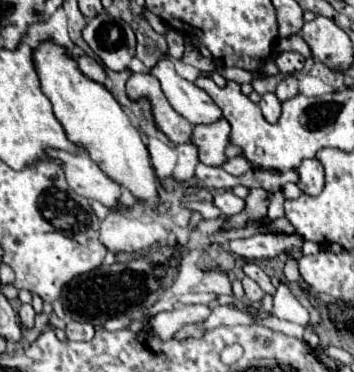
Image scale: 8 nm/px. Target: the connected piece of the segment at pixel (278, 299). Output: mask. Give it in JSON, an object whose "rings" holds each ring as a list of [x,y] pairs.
{"rings":[[[279,283],[275,295],[273,295],[273,311],[275,317],[285,319],[285,321],[293,321],[297,325],[307,327],[309,325],[309,313],[307,309],[293,297],[293,293],[289,291],[287,283]]]}

